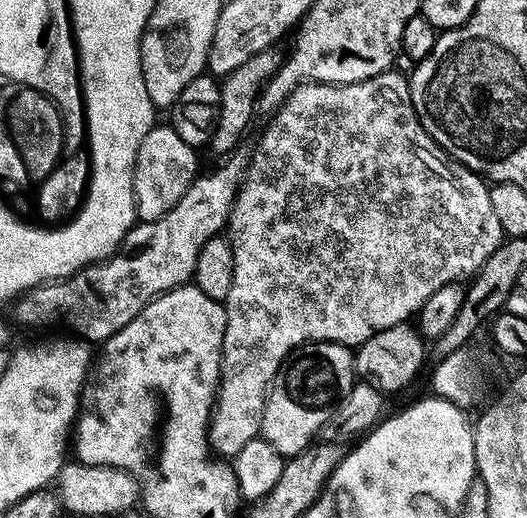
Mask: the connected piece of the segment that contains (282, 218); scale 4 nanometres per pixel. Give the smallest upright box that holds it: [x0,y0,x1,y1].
[210,73,506,460]

